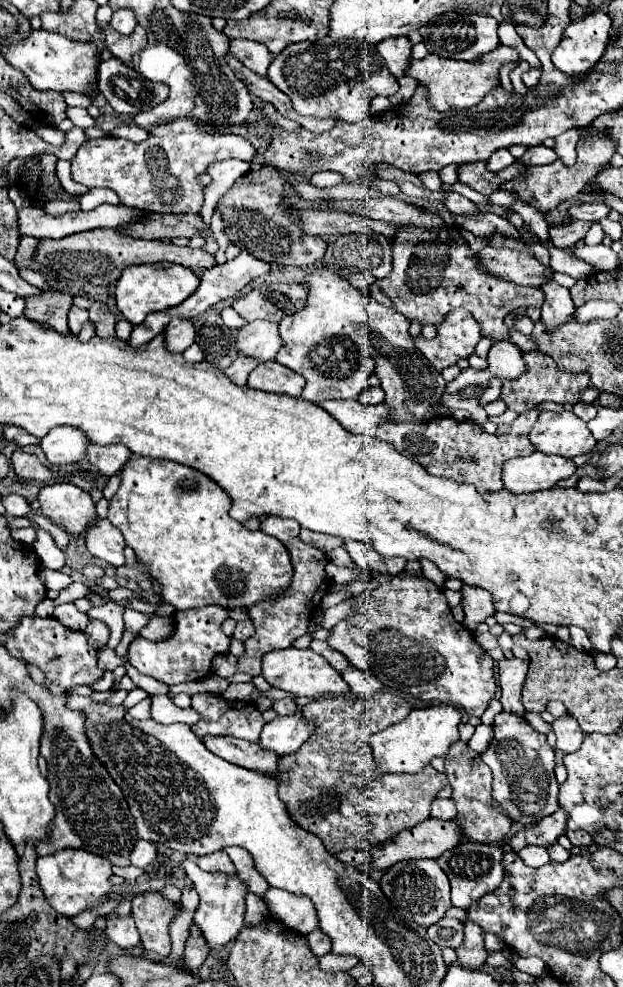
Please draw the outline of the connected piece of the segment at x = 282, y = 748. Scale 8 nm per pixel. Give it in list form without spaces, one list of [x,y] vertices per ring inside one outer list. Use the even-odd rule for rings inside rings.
[[[295,711],[291,715],[277,717],[265,723],[259,743],[265,749],[271,749],[279,757],[283,757],[295,753],[295,749],[309,739],[313,727],[315,727],[313,721],[305,721],[305,717],[301,717],[301,711]]]

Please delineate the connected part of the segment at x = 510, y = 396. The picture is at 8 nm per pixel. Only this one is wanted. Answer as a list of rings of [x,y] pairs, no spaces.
[[[531,351],[531,353],[525,353],[523,357],[527,361],[525,375],[515,379],[515,381],[505,381],[503,387],[501,387],[501,399],[505,401],[507,409],[511,409],[515,413],[525,413],[541,401],[575,405],[579,401],[579,391],[591,385],[587,373],[563,373],[563,371],[557,369],[553,359],[545,353],[541,353],[541,351]]]

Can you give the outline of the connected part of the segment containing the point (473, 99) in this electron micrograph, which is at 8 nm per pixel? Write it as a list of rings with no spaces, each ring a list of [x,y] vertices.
[[[499,45],[497,49],[493,49],[493,53],[487,53],[485,57],[481,57],[477,61],[471,61],[471,63],[455,61],[455,59],[443,59],[443,57],[437,57],[437,55],[427,55],[421,61],[413,59],[407,75],[415,77],[419,81],[419,85],[425,85],[429,89],[433,109],[437,109],[437,111],[469,109],[477,103],[481,103],[481,99],[487,93],[497,89],[497,85],[501,83],[499,71],[507,63],[519,63],[519,53],[517,53],[515,47]]]

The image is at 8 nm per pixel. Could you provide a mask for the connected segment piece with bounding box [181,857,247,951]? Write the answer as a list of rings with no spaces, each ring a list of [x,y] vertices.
[[[185,857],[181,861],[181,867],[185,869],[187,877],[193,881],[201,901],[199,907],[195,911],[195,925],[201,929],[209,949],[221,949],[223,945],[227,945],[231,939],[237,937],[237,933],[241,931],[241,927],[245,925],[243,915],[245,915],[245,893],[247,887],[237,879],[237,877],[227,877],[223,873],[205,873],[193,857]]]

